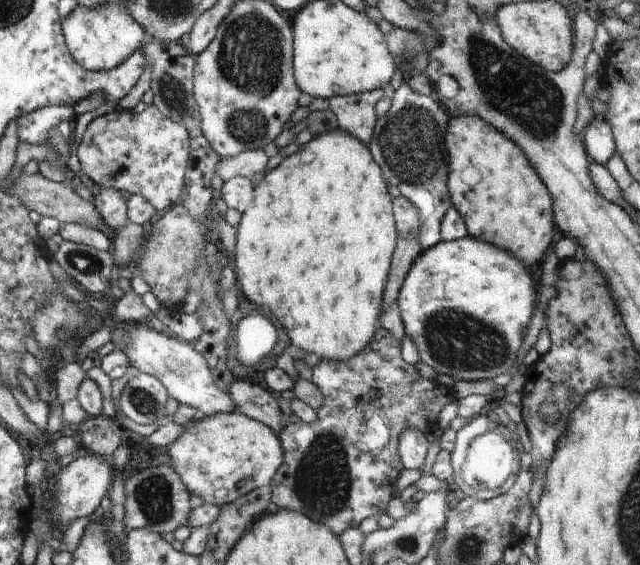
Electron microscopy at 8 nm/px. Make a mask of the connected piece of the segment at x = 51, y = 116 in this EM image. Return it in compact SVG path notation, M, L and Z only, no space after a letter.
M67 105L46 106L16 118L19 141L30 145L44 145L48 130L61 121L74 122L74 108Z

